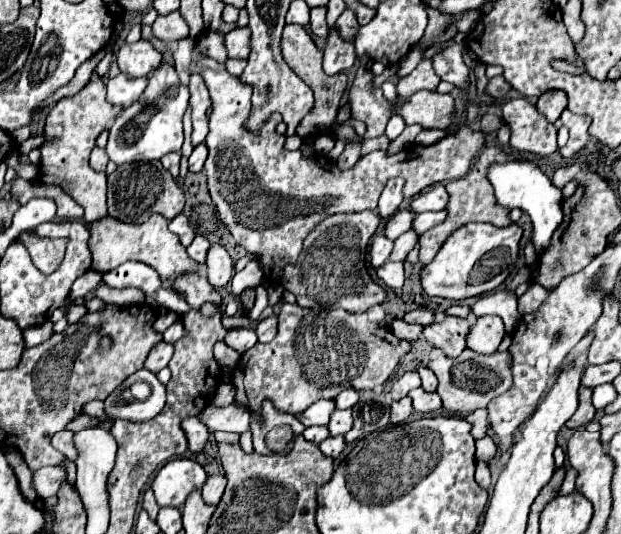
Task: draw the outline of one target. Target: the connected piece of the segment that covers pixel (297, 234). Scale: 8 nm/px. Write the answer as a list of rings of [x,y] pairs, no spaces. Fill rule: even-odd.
[[[193,49],[189,73],[203,75],[213,99],[209,135],[205,139],[209,155],[203,167],[207,173],[209,193],[233,239],[261,263],[269,285],[281,285],[283,269],[299,261],[303,239],[323,219],[335,213],[375,211],[383,185],[387,185],[391,177],[405,179],[403,197],[407,201],[433,183],[461,179],[469,173],[473,157],[485,145],[485,135],[481,131],[459,129],[459,133],[447,135],[433,145],[411,143],[395,155],[387,155],[387,151],[371,151],[349,171],[339,169],[333,161],[327,161],[321,155],[305,159],[301,151],[285,151],[285,137],[275,133],[275,127],[281,121],[279,113],[273,113],[259,133],[249,131],[247,117],[251,117],[251,85],[243,85],[239,77],[231,75],[217,61],[197,61],[195,53],[197,51]]]

